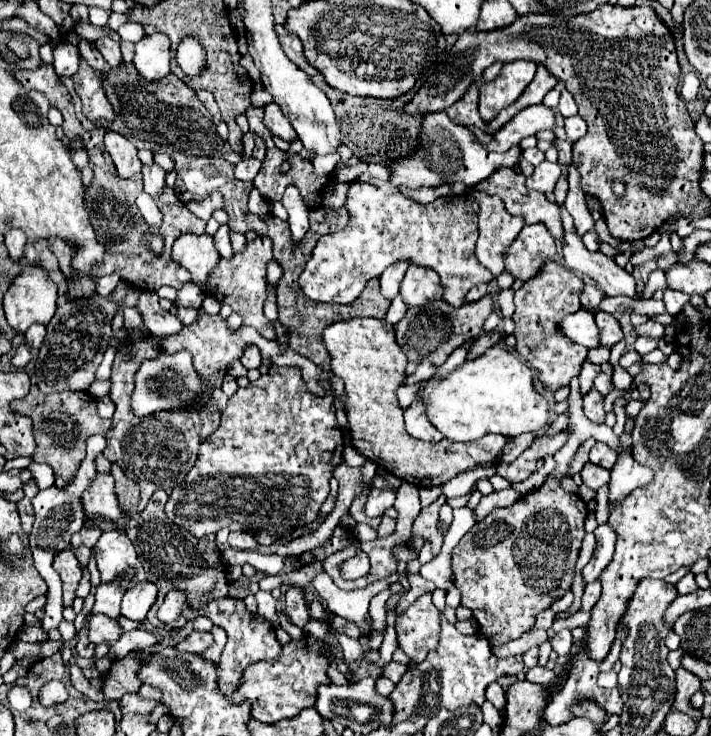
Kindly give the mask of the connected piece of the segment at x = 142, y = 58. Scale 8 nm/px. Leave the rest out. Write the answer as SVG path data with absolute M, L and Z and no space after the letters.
M153 33L135 43L135 69L147 79L157 81L169 75L171 63L171 41L165 33Z

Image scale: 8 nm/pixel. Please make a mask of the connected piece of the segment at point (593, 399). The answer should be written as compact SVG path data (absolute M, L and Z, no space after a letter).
M591 389L587 395L583 395L583 411L585 415L595 421L603 423L605 421L605 411L603 411L603 395L597 389Z

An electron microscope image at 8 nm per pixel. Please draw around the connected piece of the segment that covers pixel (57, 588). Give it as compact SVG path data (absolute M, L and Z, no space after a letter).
M93 435L87 439L87 457L81 461L73 481L69 481L69 485L65 485L65 489L57 489L55 485L49 489L43 489L35 495L33 499L33 511L35 511L35 523L33 529L29 533L29 545L33 551L33 559L35 559L35 567L39 571L39 575L47 581L49 591L47 591L47 605L45 605L45 617L41 619L41 627L45 633L49 633L51 629L57 629L59 623L63 621L61 611L63 611L63 599L61 599L61 579L57 577L57 571L53 569L53 557L69 547L71 537L81 531L83 523L85 523L85 511L81 505L81 493L85 489L89 489L89 485L93 483L93 477L97 475L97 467L95 467L95 459L99 453L103 453L105 449L105 435Z

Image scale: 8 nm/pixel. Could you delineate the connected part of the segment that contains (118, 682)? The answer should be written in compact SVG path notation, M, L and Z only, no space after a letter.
M129 653L123 659L113 661L111 671L103 677L105 701L119 701L125 693L137 693L141 687L141 683L135 677L137 669L139 669L139 661L135 653Z

